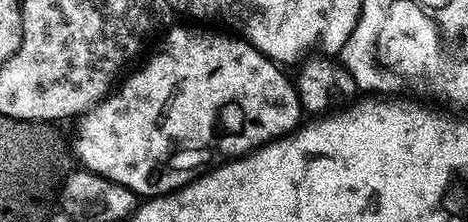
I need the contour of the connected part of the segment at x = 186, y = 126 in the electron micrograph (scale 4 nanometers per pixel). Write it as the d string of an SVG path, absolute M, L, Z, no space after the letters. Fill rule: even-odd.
M174 24L172 28L164 34L165 49L161 49L142 69L134 68L118 84L116 90L109 94L105 100L100 101L95 108L89 110L80 118L81 126L77 129L77 145L75 141L75 157L84 168L90 169L92 173L103 175L123 187L127 187L131 192L137 194L138 198L148 199L150 197L162 197L164 193L174 193L176 189L182 189L185 185L190 185L196 177L202 173L209 172L210 169L223 165L234 157L243 157L254 149L260 149L263 145L268 145L270 141L277 141L280 137L285 137L298 128L303 121L303 110L301 100L297 94L296 84L291 80L284 68L272 61L270 57L264 57L255 46L237 35L230 35L228 32L212 33L209 27L193 27L188 29L185 25Z

